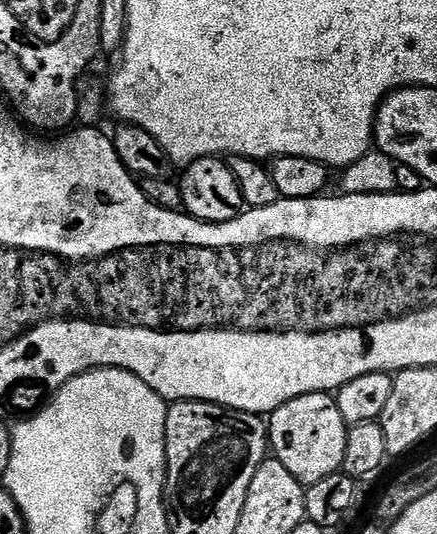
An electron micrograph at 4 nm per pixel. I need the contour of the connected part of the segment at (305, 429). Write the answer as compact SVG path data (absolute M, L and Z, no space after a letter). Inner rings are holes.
M328 393L299 395L274 413L268 414L269 448L272 456L303 486L319 483L327 475L338 472L343 463L343 451L347 451L349 426L339 415L336 400Z

